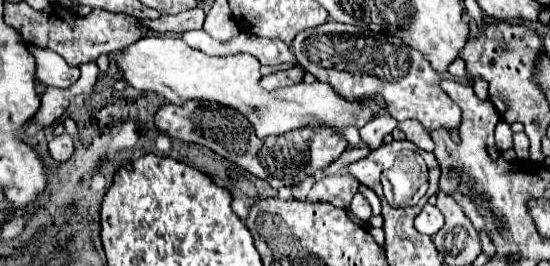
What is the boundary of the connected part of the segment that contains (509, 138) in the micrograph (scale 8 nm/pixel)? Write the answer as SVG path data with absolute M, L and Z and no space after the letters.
M499 119L497 127L495 127L495 143L497 143L499 151L513 147L513 131L509 127L509 123L503 119Z

